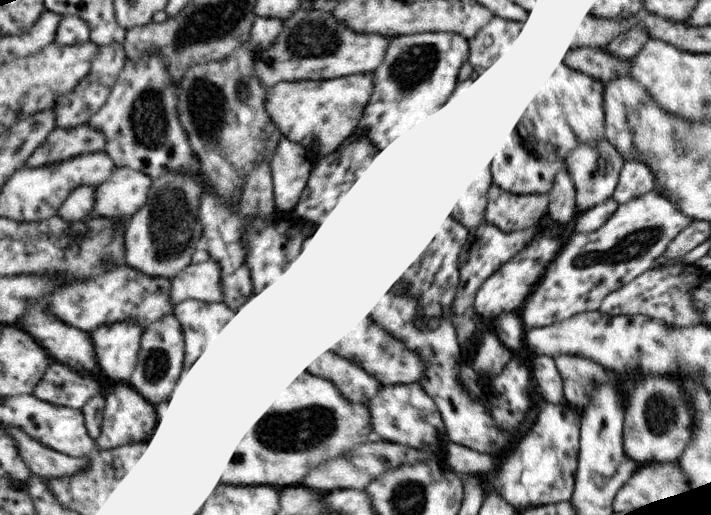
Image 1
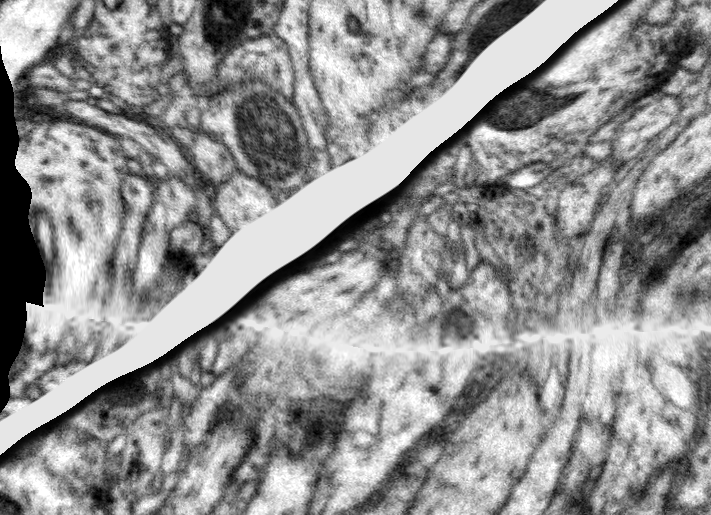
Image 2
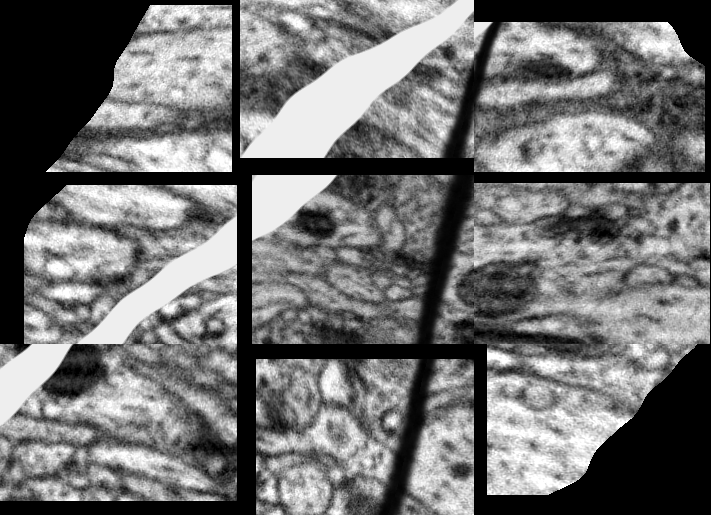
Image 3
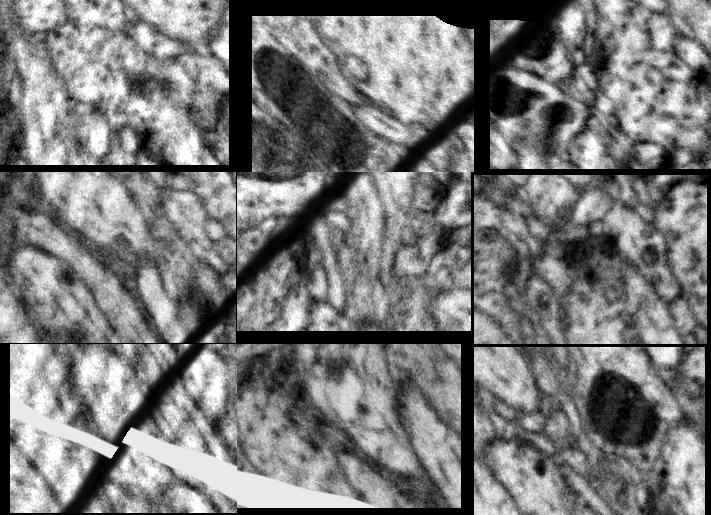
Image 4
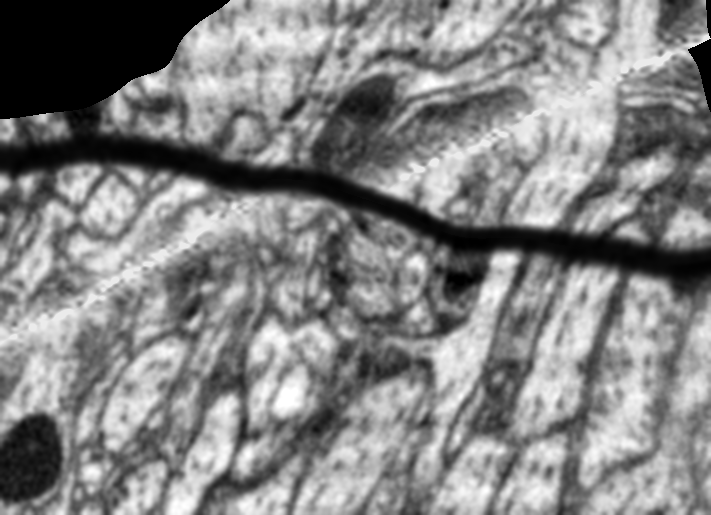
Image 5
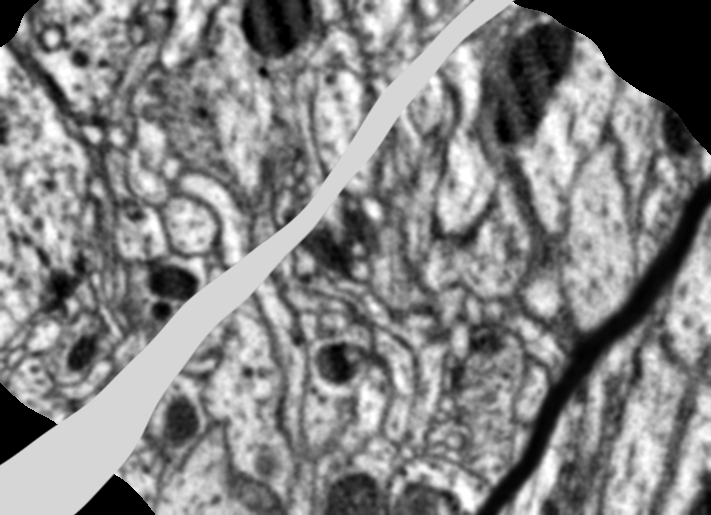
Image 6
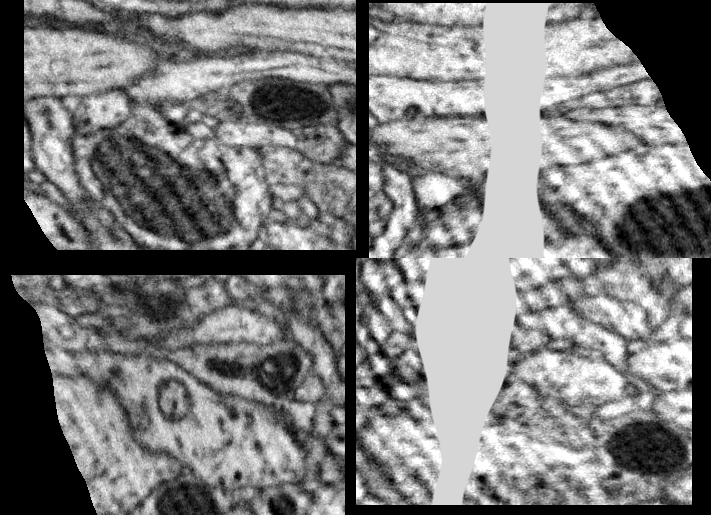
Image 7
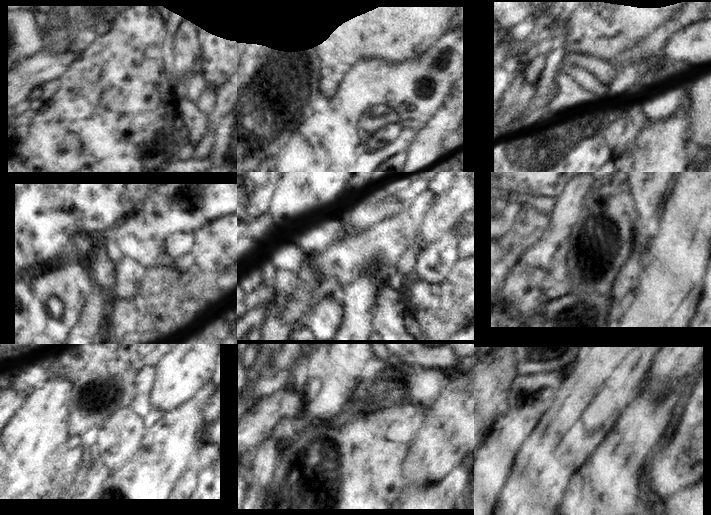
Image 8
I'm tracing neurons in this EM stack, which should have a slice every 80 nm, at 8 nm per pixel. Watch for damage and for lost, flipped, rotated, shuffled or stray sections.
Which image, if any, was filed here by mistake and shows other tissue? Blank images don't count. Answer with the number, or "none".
1

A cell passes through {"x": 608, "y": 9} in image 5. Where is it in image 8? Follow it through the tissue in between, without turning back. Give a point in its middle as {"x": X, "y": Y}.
{"x": 710, "y": 43}

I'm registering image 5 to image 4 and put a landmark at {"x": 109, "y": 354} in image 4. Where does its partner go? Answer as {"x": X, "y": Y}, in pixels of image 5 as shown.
{"x": 579, "y": 273}

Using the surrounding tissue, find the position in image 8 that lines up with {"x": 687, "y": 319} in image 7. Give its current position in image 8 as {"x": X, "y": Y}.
{"x": 194, "y": 490}

